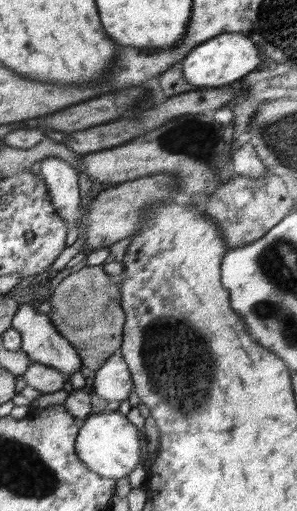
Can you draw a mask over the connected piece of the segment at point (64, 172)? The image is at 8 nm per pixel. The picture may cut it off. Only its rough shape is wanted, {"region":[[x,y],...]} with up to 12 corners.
{"region":[[56,156],[41,161],[54,209],[68,227],[78,238],[78,173]]}

